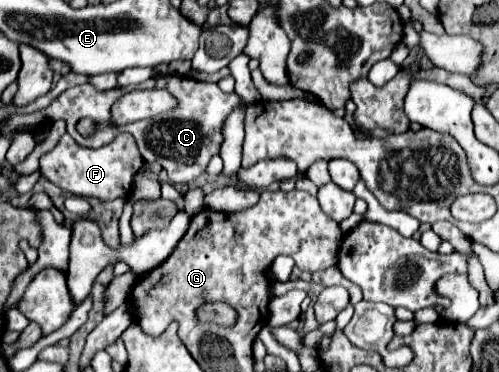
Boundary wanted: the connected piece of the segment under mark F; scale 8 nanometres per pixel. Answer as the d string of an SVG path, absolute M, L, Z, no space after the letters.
M123 132L117 134L117 138L111 144L101 146L97 150L81 148L69 134L63 134L59 144L51 152L41 156L41 172L47 180L71 194L91 196L99 200L115 200L127 196L131 192L133 178L141 170L141 166L143 158L137 150L133 136Z

